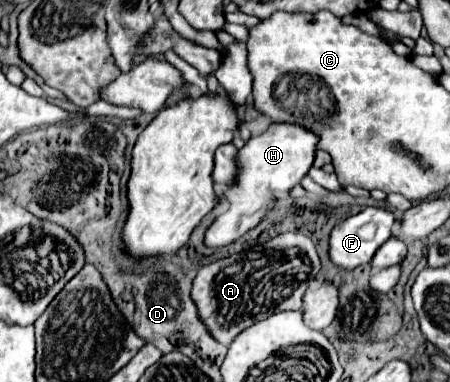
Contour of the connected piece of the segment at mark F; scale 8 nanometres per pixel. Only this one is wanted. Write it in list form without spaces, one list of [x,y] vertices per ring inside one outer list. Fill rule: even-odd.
[[[375,207],[373,209],[363,209],[361,213],[347,217],[343,223],[339,223],[331,231],[331,241],[329,241],[331,261],[335,265],[343,267],[343,269],[353,269],[353,267],[369,263],[373,259],[375,251],[391,237],[393,223],[395,223],[393,213],[389,213],[385,209],[375,209]]]

